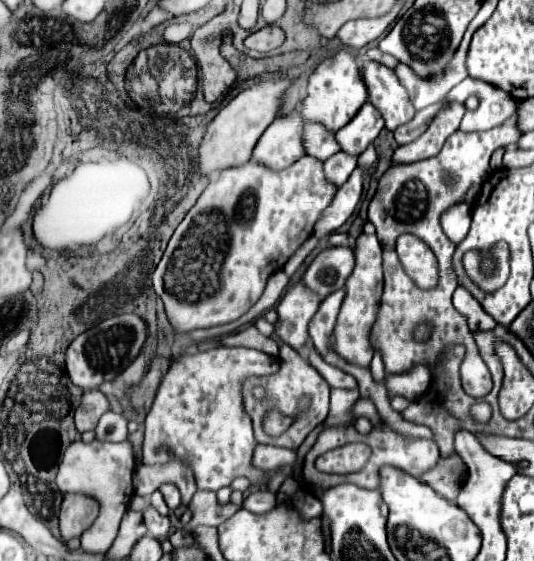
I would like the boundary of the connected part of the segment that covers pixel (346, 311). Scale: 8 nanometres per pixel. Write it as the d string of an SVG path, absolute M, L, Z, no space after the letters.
M362 233L356 239L356 267L352 275L346 281L346 297L340 307L340 315L332 333L332 349L338 351L342 359L348 359L348 363L358 365L358 367L368 367L372 357L370 357L370 339L368 331L376 319L376 311L380 305L380 295L382 295L382 247L376 239L376 235L366 235Z

